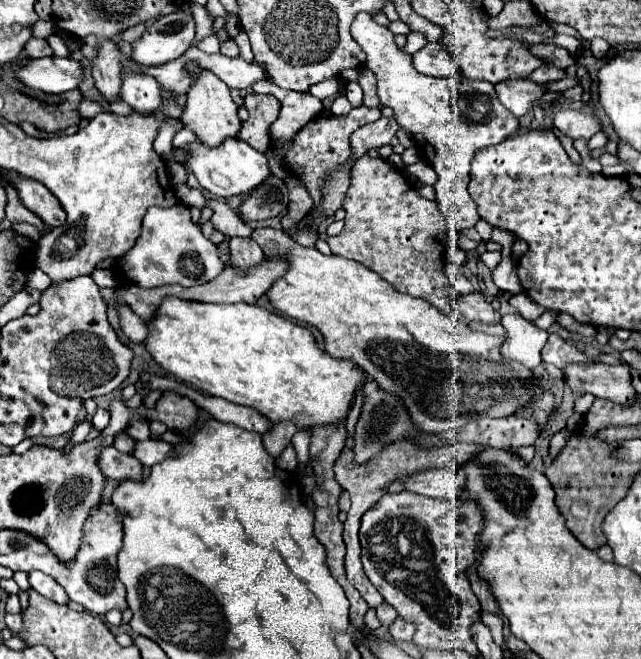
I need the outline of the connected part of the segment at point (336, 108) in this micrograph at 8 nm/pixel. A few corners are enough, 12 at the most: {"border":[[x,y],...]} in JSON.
{"border":[[346,82],[340,84],[338,98],[332,102],[333,115],[346,116],[352,110],[344,96]]}

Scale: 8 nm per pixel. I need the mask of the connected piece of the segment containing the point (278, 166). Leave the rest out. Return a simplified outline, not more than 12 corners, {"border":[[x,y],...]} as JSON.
{"border":[[268,78],[252,90],[282,104],[266,150],[272,174],[286,180],[282,142],[292,142],[322,102],[308,92],[280,90]]}

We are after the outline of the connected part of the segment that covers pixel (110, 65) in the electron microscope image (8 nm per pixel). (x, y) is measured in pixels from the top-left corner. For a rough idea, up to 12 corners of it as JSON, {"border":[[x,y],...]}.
{"border":[[102,40],[92,78],[102,102],[120,100],[122,54]]}

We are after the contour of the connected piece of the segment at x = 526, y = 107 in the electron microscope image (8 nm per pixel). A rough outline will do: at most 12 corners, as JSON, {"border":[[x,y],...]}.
{"border":[[506,80],[496,86],[500,102],[516,116],[530,112],[546,84]]}

